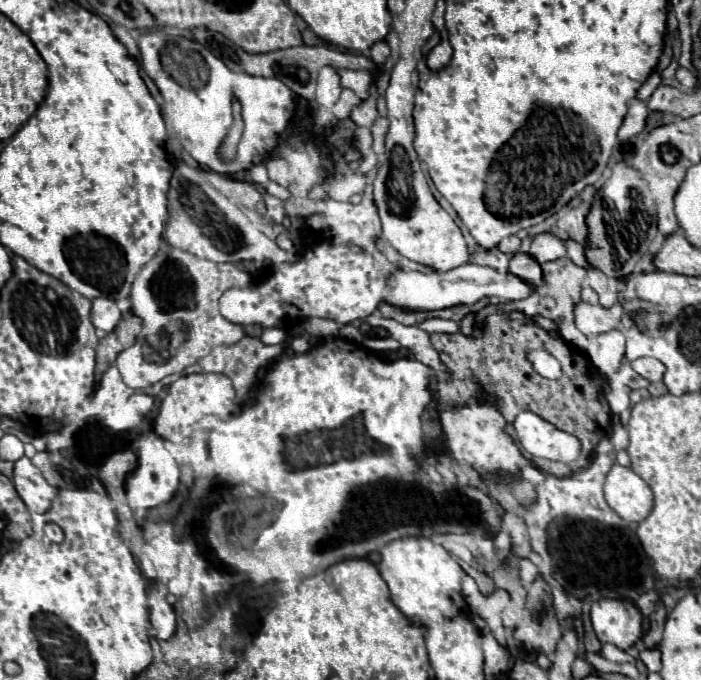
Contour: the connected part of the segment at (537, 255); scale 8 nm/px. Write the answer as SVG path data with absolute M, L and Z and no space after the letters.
M540 233L532 239L530 243L530 251L528 255L532 255L532 259L536 259L536 263L546 263L546 261L556 261L566 257L566 247L564 243L554 237L552 233Z

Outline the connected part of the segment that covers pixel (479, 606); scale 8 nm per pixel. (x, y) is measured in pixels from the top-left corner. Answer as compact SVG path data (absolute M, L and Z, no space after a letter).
M466 577L466 581L462 583L462 593L464 593L468 605L472 607L474 615L480 617L486 623L486 629L498 639L498 643L502 647L506 647L506 639L504 639L506 629L502 627L500 611L506 607L508 593L504 593L504 595L482 595L472 577Z

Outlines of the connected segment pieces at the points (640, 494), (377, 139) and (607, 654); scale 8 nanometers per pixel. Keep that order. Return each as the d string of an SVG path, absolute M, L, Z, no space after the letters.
M614 465L602 485L604 501L622 517L640 521L654 505L650 485L628 467Z
M384 117L376 119L370 131L372 131L372 149L374 149L374 153L380 155L384 151L384 135L388 131L388 119L384 119Z
M604 643L604 645L602 645L600 655L602 655L604 659L612 661L612 663L630 663L630 661L632 661L632 655L630 655L630 653L626 653L626 651L610 645L610 643Z

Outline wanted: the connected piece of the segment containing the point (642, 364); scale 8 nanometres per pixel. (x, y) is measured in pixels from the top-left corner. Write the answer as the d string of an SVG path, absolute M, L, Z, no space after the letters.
M636 359L632 363L632 367L634 367L634 371L638 375L642 375L644 379L648 379L650 383L652 381L662 381L662 375L666 371L664 363L660 363L658 359Z

